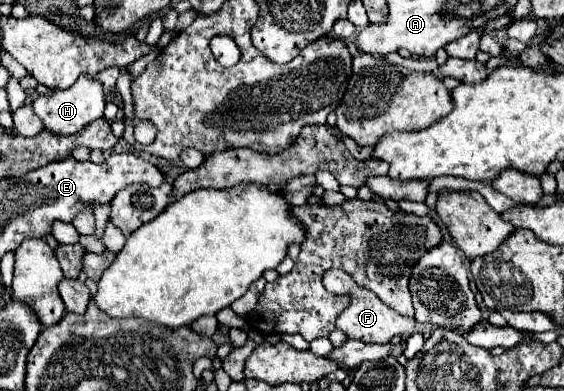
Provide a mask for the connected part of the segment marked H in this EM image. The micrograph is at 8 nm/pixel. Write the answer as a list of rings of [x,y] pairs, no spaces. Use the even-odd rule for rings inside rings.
[[[82,75],[72,85],[72,89],[52,91],[52,97],[40,95],[32,103],[32,109],[40,117],[40,121],[44,123],[44,129],[50,131],[50,133],[54,133],[54,135],[74,135],[74,133],[78,133],[80,129],[84,129],[92,121],[100,119],[102,113],[104,113],[104,107],[106,107],[106,99],[104,99],[102,87],[100,87],[98,81],[90,79],[88,75]]]

